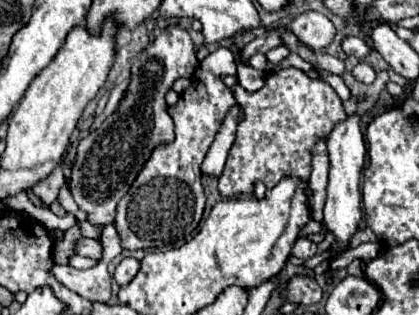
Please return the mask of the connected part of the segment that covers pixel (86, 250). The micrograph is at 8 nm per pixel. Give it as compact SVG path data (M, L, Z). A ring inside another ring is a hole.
M81 239L77 243L77 253L83 257L91 257L91 259L101 259L103 257L103 247L97 239Z

